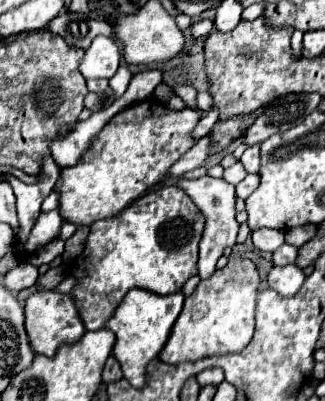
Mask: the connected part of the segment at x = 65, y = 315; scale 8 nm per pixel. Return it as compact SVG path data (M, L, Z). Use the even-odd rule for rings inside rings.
M39 291L33 293L25 303L25 329L29 335L29 341L33 345L33 351L37 355L51 357L61 343L73 343L85 333L85 325L79 317L79 309L75 305L75 299L67 293L57 291Z

